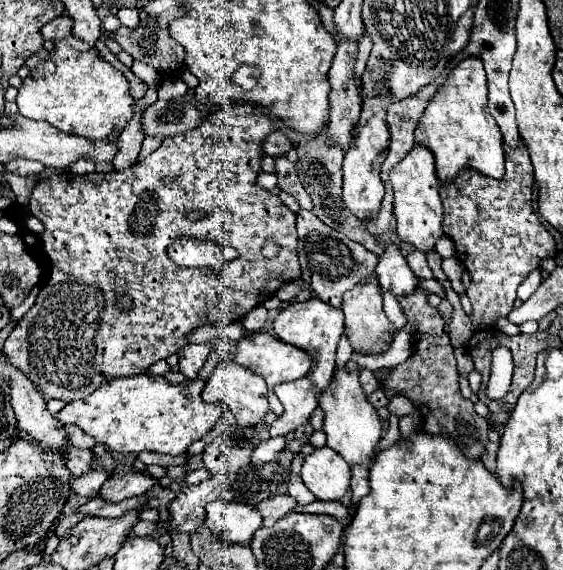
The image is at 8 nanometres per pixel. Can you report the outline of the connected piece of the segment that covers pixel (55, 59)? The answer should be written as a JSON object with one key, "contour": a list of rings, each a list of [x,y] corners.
{"contour":[[[76,36],[56,42],[48,60],[42,60],[28,78],[22,80],[16,104],[20,114],[34,120],[46,120],[62,132],[86,138],[108,138],[116,130],[124,130],[134,116],[136,98],[130,92],[126,76],[106,62],[94,46]]]}

